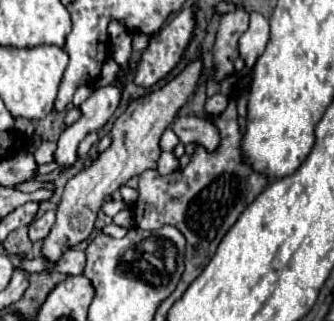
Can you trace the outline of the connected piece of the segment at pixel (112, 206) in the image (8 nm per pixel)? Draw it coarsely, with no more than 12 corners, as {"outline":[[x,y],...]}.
{"outline":[[106,201],[102,211],[114,217],[119,211],[129,208],[123,201]]}

